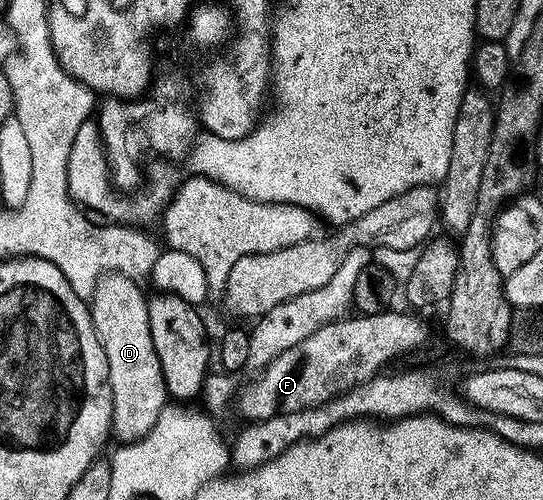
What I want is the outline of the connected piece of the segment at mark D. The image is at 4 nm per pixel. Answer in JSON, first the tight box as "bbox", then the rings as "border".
{"bbox":[89,272,169,442],"border":[[[110,272],[96,284],[89,302],[92,324],[107,357],[108,385],[111,386],[112,394],[110,427],[123,442],[144,437],[156,424],[169,396],[151,340],[148,301],[136,284],[132,277]]]}

